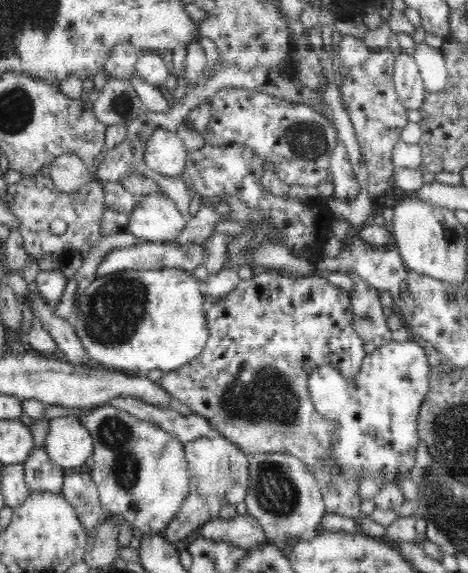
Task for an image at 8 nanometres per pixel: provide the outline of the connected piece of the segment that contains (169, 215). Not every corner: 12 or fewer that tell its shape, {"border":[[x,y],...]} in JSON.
{"border":[[164,194],[138,199],[125,231],[173,242],[190,221]]}

